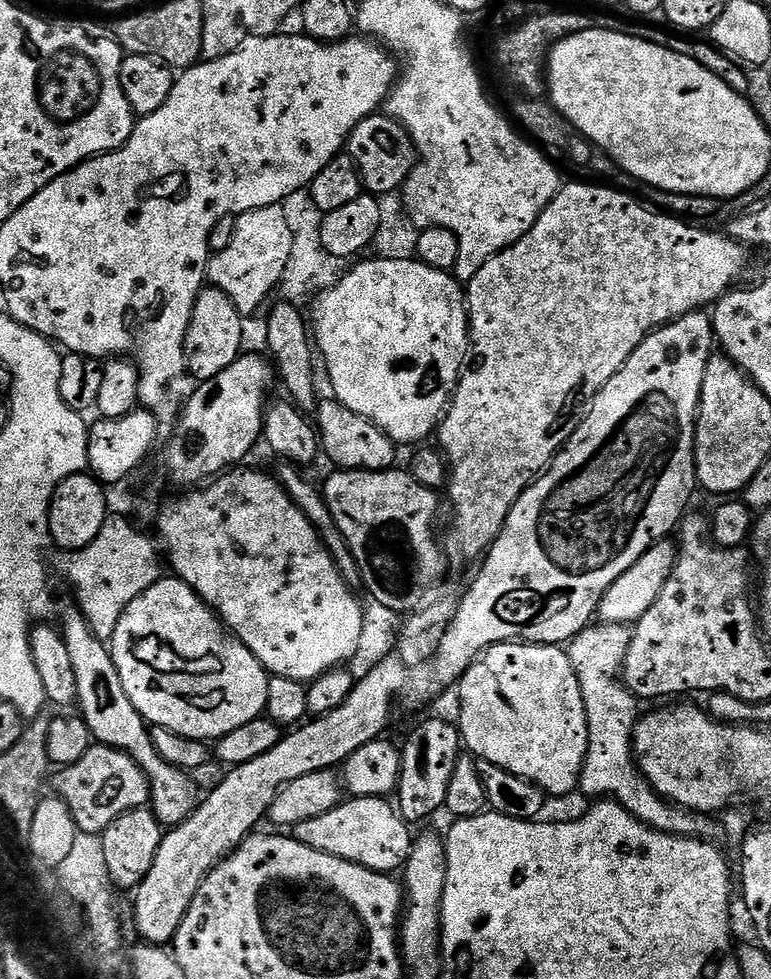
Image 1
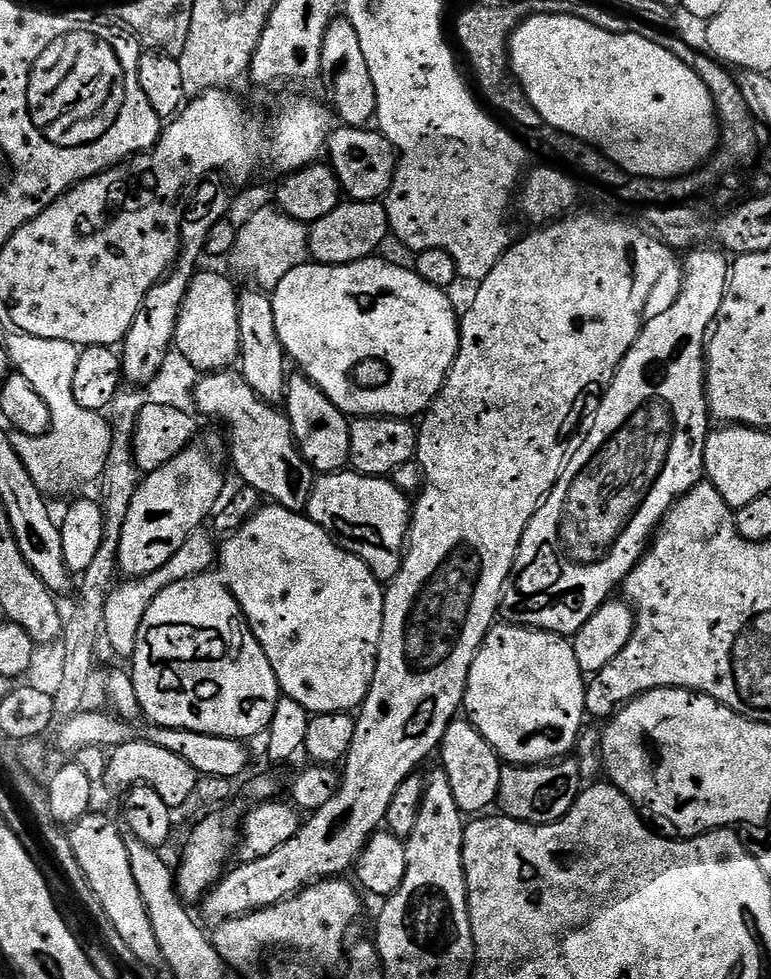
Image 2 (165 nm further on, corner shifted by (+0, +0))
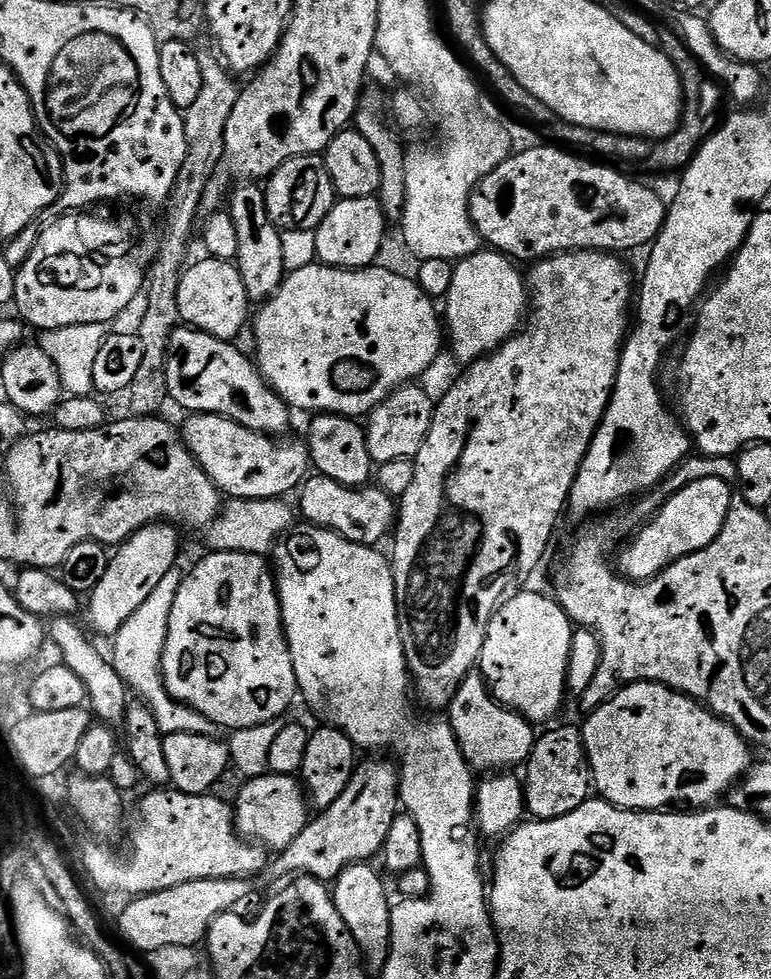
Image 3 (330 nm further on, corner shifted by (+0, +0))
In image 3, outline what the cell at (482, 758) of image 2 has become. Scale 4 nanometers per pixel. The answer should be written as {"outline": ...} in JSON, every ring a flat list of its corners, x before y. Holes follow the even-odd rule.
{"outline":[[476,670,469,672,461,680,446,709,446,719,454,730,466,762,476,770,512,770,515,764,523,765,538,739,538,732,532,721,497,702,492,697,487,682]]}

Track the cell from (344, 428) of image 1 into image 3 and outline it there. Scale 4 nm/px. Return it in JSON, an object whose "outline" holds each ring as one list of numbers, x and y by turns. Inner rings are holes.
{"outline":[[409,382,403,388,391,392,379,406,372,409,367,417,368,449,372,455,373,465,412,460,418,454,418,450,422,450,422,442,426,442,426,434,430,434,436,406,433,397,428,397,427,390,415,388,416,386,415,383]]}

